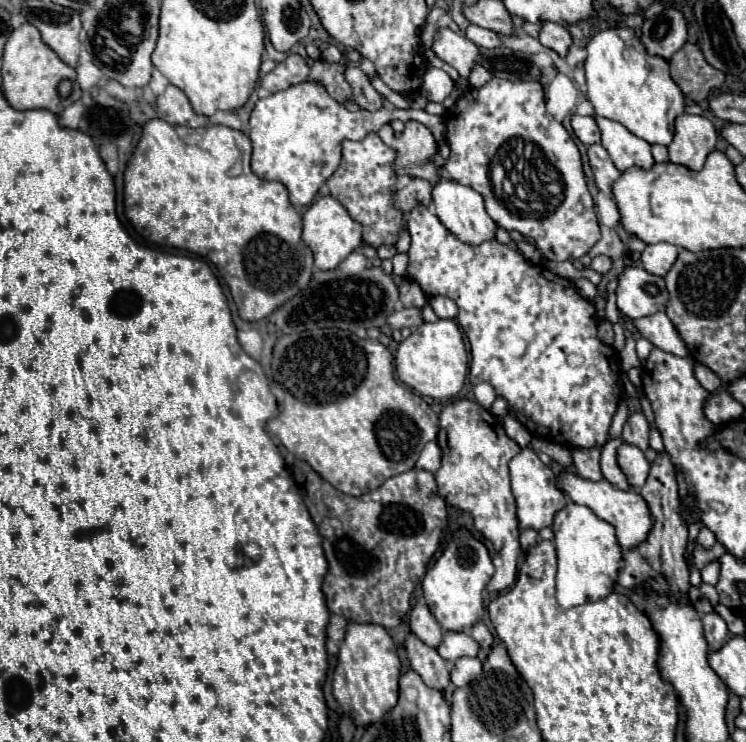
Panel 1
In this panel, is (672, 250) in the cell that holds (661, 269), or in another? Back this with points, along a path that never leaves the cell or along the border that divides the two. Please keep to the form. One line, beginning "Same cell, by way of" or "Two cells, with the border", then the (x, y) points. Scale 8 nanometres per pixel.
Same cell, by way of (658, 261)

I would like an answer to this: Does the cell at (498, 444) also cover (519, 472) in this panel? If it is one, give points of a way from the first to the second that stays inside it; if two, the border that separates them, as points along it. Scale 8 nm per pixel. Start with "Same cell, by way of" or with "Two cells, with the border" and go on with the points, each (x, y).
Two cells, with the border (521, 530), (519, 528), (516, 502), (511, 490), (509, 464), (510, 461), (516, 455), (518, 455), (518, 453), (522, 452), (523, 448)

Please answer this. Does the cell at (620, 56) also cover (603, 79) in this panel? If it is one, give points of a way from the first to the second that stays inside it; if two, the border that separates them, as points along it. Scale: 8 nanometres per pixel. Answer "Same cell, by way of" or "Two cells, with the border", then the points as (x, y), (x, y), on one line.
Same cell, by way of (617, 71)

